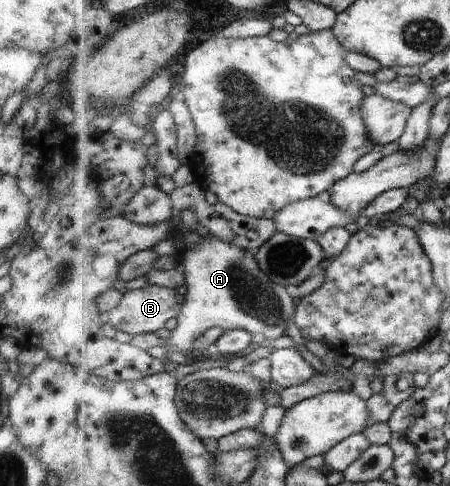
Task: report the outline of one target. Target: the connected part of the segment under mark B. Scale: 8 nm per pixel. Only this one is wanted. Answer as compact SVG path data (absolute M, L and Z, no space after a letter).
M147 284L140 289L128 291L122 297L120 305L105 316L106 320L114 325L124 338L131 338L139 334L154 334L155 331L164 329L170 319L179 318L182 305L176 301L174 292L174 289Z

